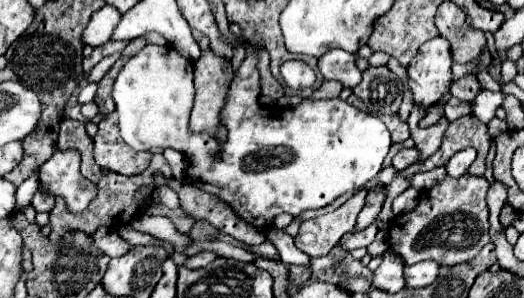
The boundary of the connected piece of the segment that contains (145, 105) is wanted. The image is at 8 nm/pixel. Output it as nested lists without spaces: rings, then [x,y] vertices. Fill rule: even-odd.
[[[146,45],[138,55],[130,57],[124,63],[124,67],[118,73],[118,79],[114,81],[112,97],[120,115],[120,135],[134,151],[146,151],[152,147],[174,147],[180,153],[194,159],[194,165],[190,165],[188,169],[188,181],[226,201],[238,217],[242,217],[258,229],[270,225],[278,213],[290,213],[296,217],[306,209],[326,207],[340,195],[360,189],[364,183],[378,175],[378,171],[382,169],[382,161],[392,145],[392,139],[388,127],[376,115],[364,113],[342,99],[304,99],[300,105],[287,109],[286,117],[270,117],[270,113],[258,103],[258,81],[260,77],[256,71],[256,55],[250,53],[246,55],[244,63],[232,79],[232,93],[222,115],[224,125],[228,129],[228,141],[220,149],[212,135],[188,131],[188,117],[194,99],[192,65],[182,55],[172,51],[172,47]],[[218,149],[222,151],[222,157],[214,159]]]

